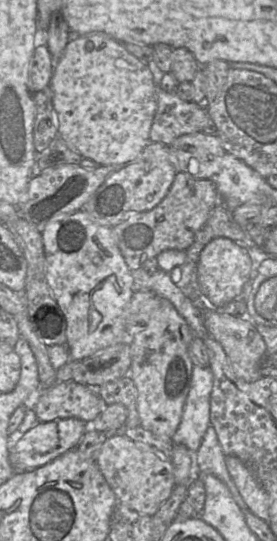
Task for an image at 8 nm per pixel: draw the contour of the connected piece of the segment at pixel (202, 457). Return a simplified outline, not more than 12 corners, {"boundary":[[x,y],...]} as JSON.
{"boundary":[[215,428],[206,429],[195,454],[200,474],[222,481],[240,509],[245,502],[227,470]]}

